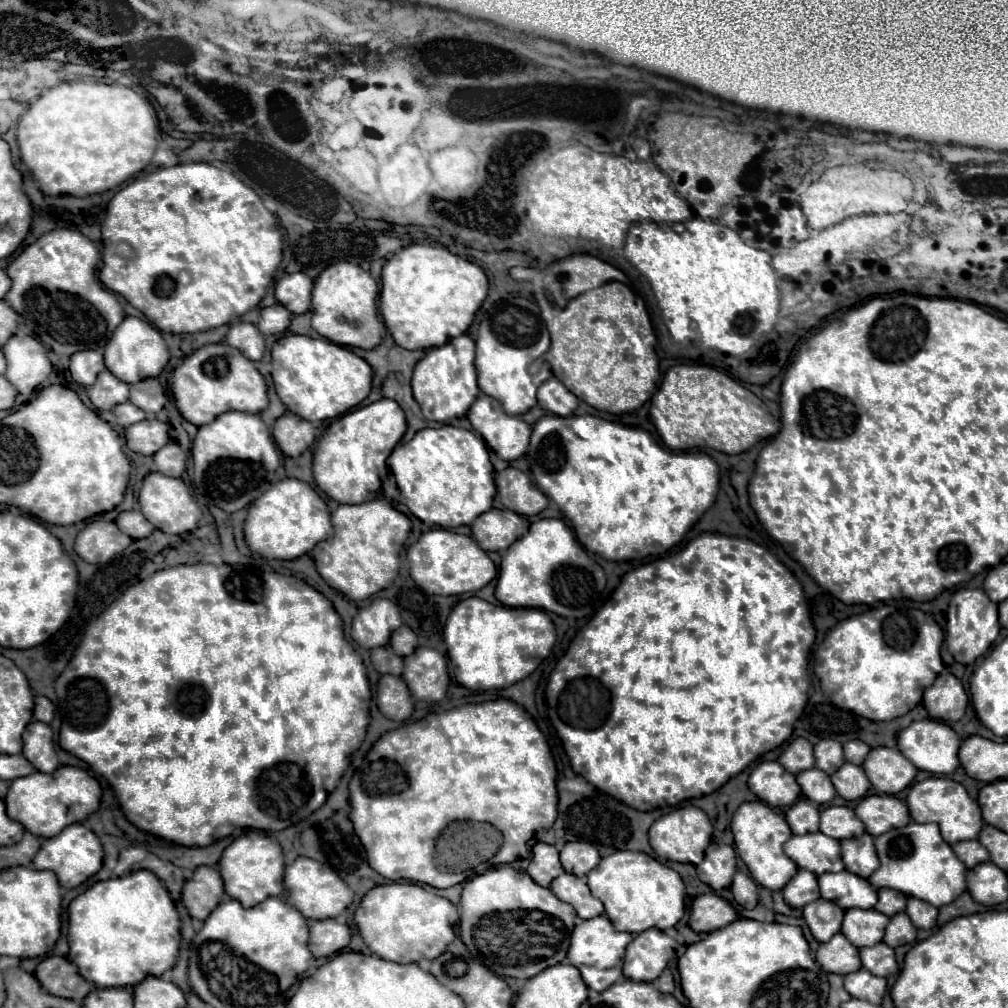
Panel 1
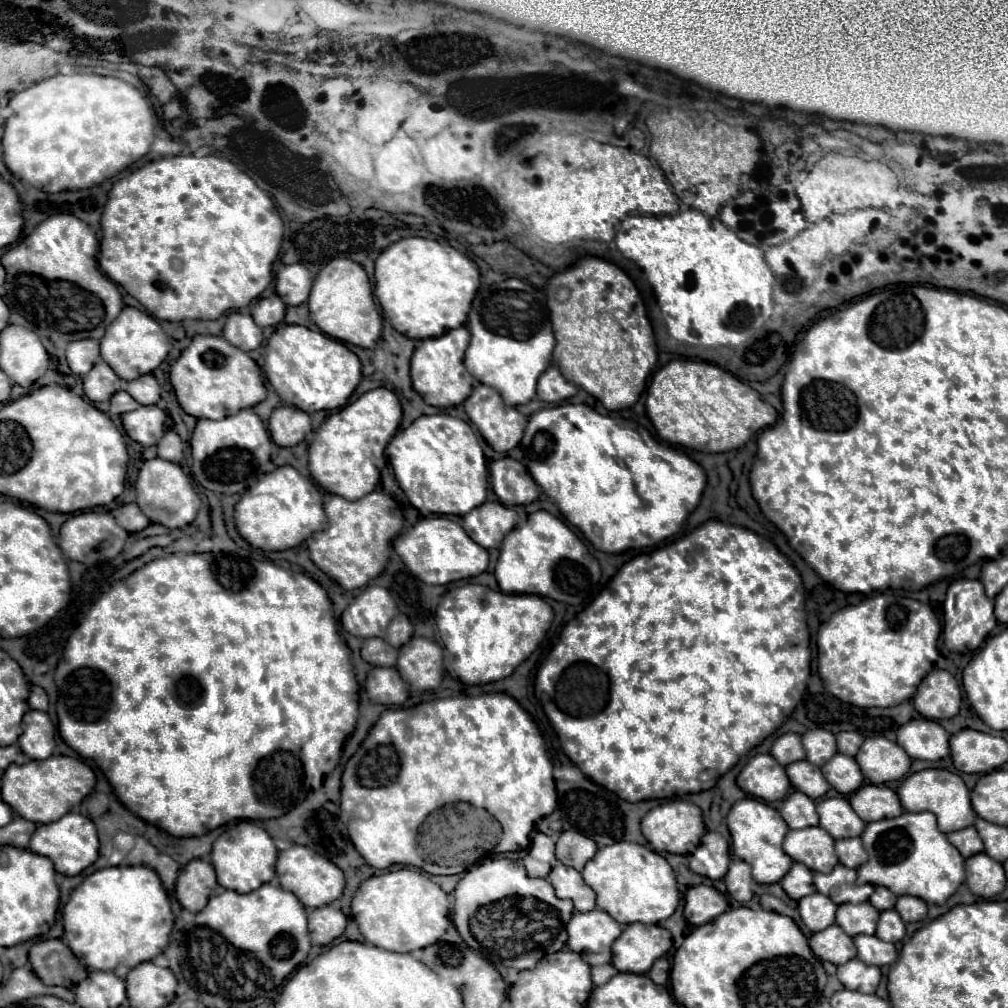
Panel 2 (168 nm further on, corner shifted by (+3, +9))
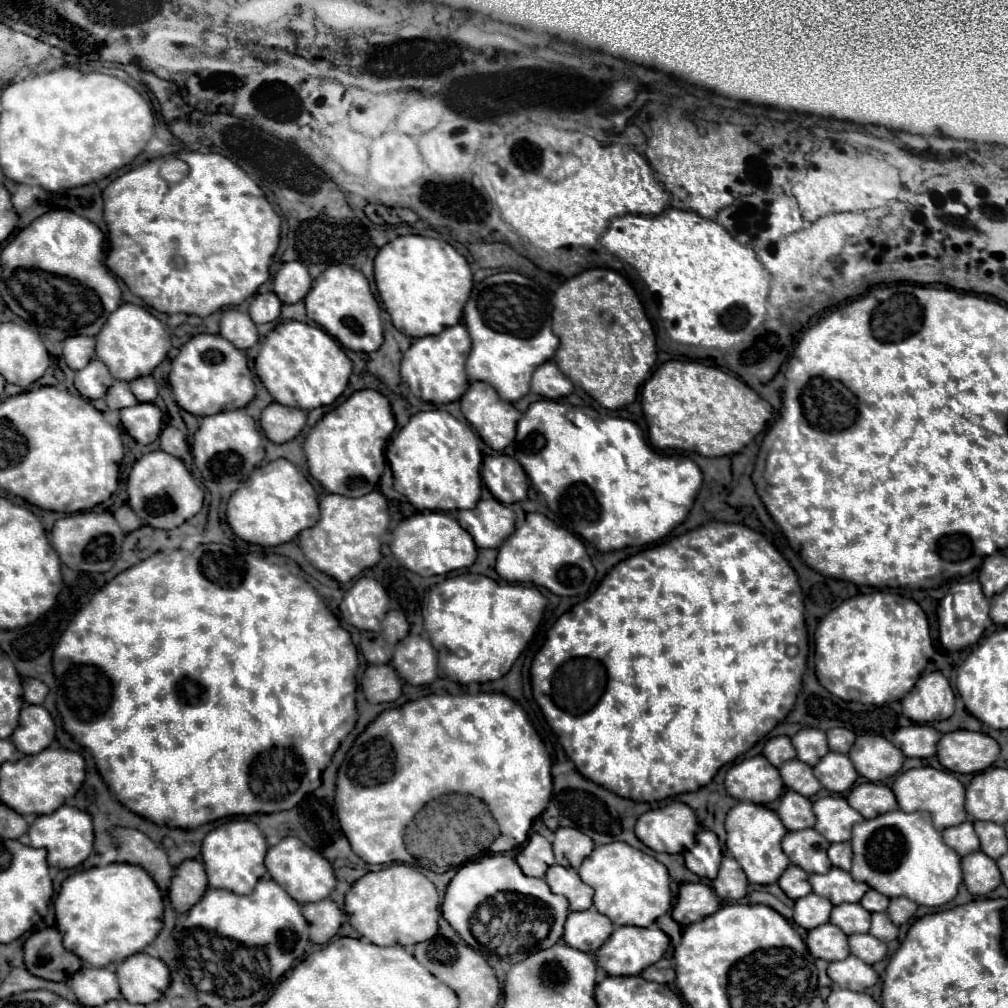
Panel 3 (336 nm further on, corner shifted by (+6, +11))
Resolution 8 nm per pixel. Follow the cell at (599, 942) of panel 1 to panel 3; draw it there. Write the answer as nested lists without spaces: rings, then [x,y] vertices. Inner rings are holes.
[[[595,909],[569,913],[565,921],[565,943],[573,949],[581,949],[585,953],[595,953],[613,933],[613,923],[609,917],[601,915]]]

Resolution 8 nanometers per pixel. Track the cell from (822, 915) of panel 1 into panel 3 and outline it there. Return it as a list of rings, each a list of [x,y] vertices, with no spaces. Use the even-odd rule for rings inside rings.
[[[809,893],[809,895],[795,901],[793,919],[799,927],[809,931],[809,929],[815,929],[815,927],[827,923],[831,909],[833,909],[833,903],[829,899],[819,897],[815,893]]]

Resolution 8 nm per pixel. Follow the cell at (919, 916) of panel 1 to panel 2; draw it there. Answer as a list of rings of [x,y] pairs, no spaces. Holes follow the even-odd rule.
[[[910,895],[898,897],[894,909],[900,913],[902,921],[906,921],[906,923],[924,921],[926,913],[928,913],[928,905],[922,899],[916,899],[916,897],[910,897]]]

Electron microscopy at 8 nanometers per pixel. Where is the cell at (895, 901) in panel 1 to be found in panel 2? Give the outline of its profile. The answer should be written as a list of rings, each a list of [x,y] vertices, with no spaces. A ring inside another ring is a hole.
[[[876,887],[872,897],[870,897],[870,903],[878,909],[878,911],[886,911],[886,909],[892,909],[894,903],[896,903],[896,895],[892,895],[892,891],[888,891],[886,887]]]

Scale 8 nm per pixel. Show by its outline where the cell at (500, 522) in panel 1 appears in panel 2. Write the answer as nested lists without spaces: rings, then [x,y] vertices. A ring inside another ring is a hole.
[[[486,501],[462,517],[464,531],[484,549],[500,547],[504,535],[514,529],[518,515],[514,509],[498,503]]]

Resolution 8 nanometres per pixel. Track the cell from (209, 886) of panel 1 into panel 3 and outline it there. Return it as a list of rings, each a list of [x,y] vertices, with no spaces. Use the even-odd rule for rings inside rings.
[[[197,859],[183,861],[173,875],[169,901],[177,913],[187,913],[207,891],[205,867]]]

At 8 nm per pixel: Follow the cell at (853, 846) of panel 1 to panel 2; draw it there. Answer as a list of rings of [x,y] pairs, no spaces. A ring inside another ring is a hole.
[[[858,837],[836,841],[836,855],[842,865],[852,867],[852,869],[858,869],[860,863],[864,863],[868,859],[868,855],[864,855],[864,847],[860,847]]]

